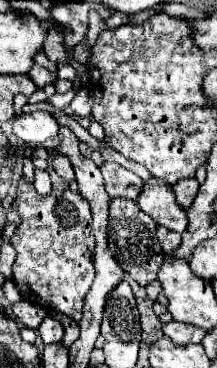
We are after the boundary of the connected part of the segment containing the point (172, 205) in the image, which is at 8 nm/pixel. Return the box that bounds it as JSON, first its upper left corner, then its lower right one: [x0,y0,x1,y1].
[137,179,187,233]

